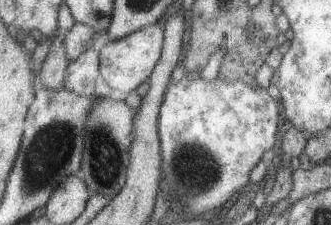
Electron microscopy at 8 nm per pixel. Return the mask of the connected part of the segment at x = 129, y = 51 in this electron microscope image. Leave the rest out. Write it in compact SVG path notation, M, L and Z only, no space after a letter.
M155 22L154 24L143 26L122 38L116 40L103 39L98 44L99 63L100 63L100 79L105 79L107 85L114 89L115 94L126 96L129 92L136 89L141 83L150 77L152 71L155 69L157 62L162 54L162 47L164 44L164 27L162 22Z

